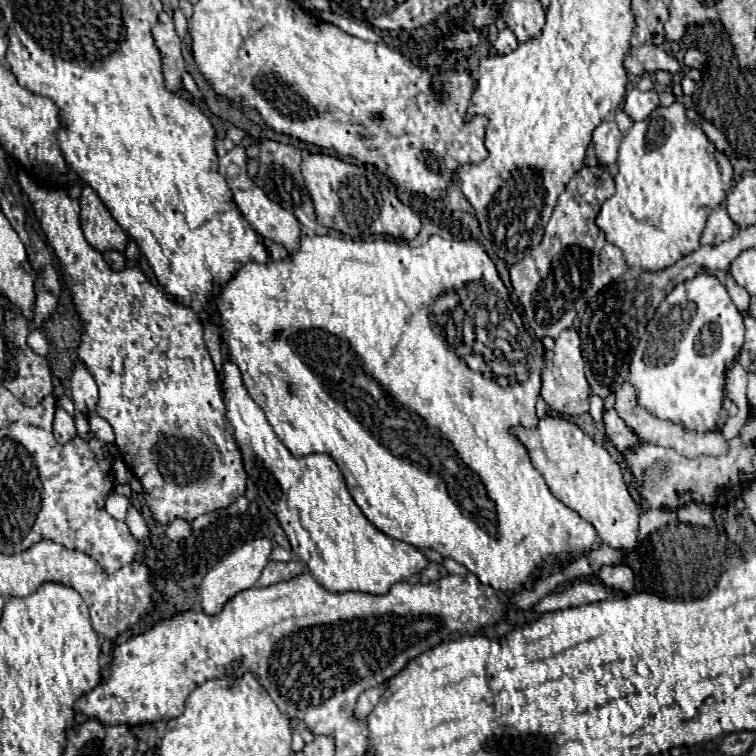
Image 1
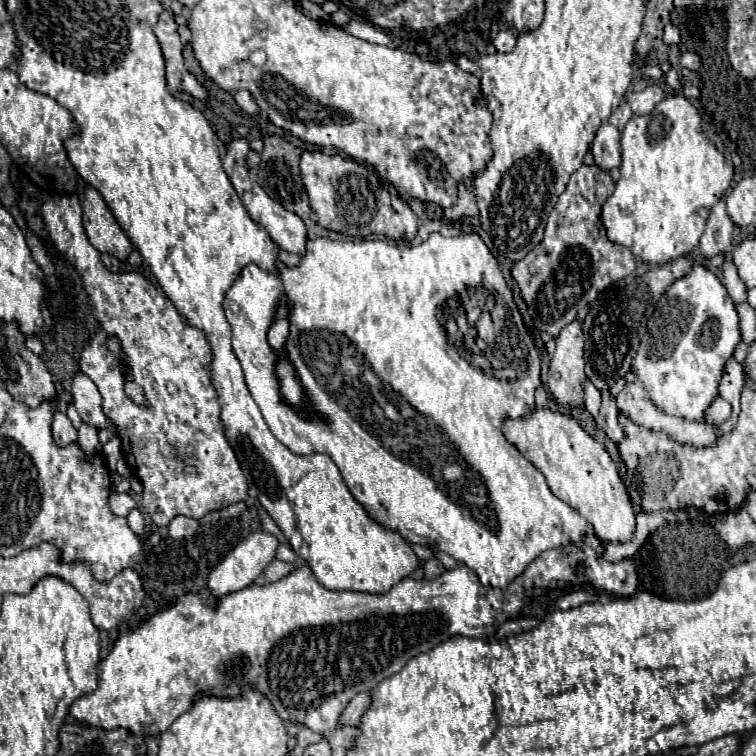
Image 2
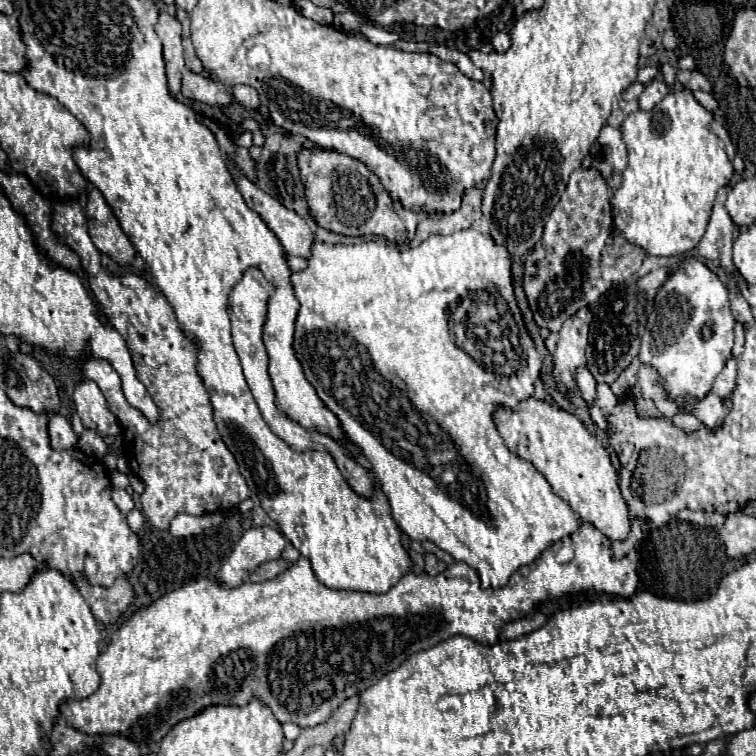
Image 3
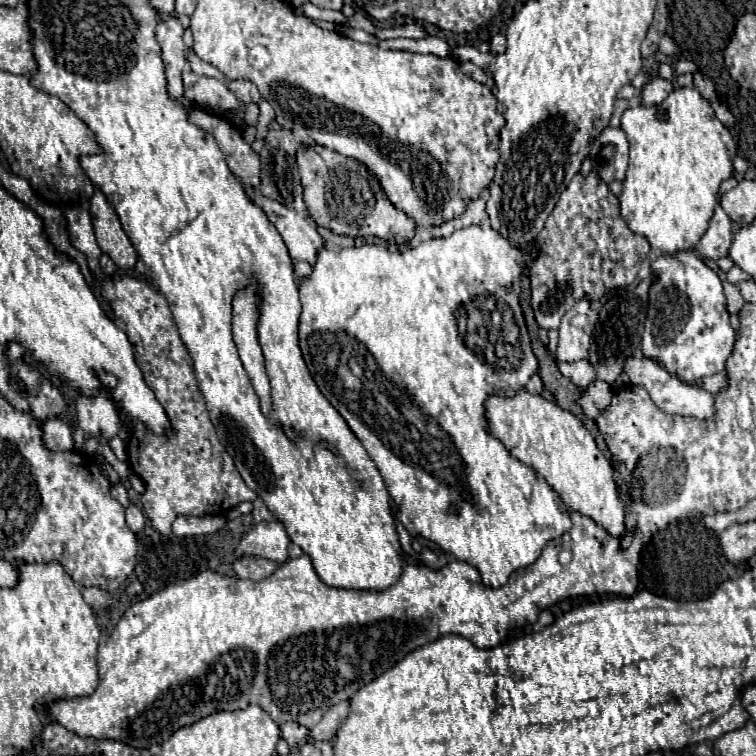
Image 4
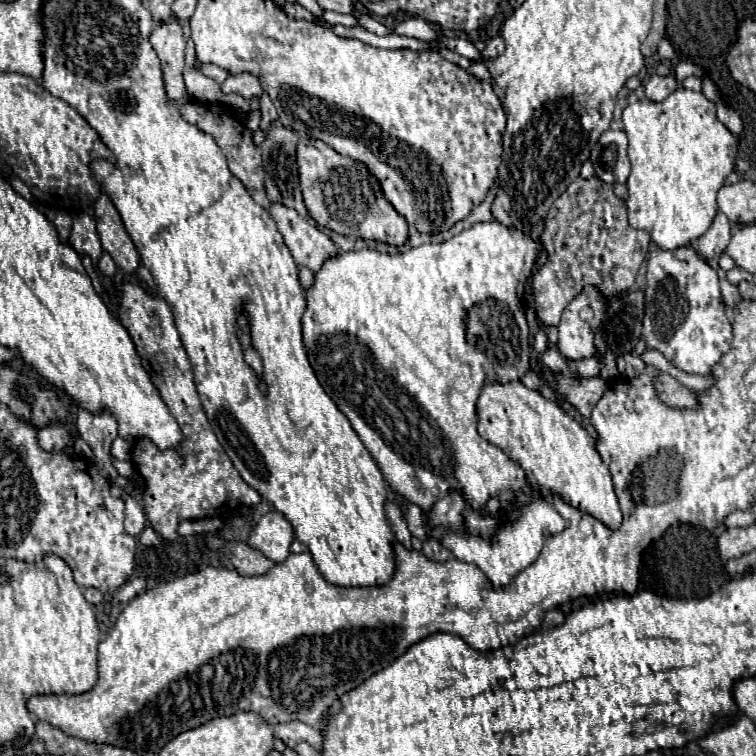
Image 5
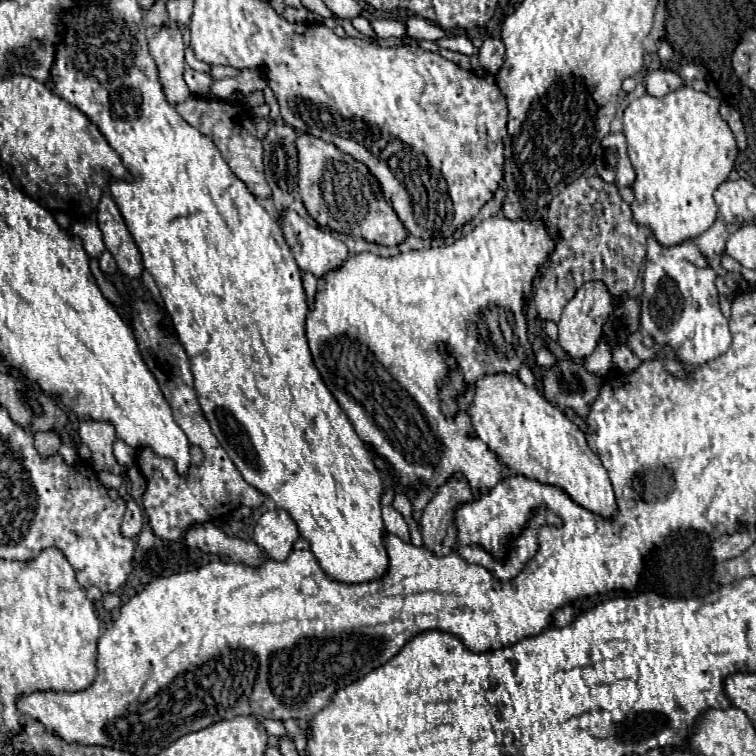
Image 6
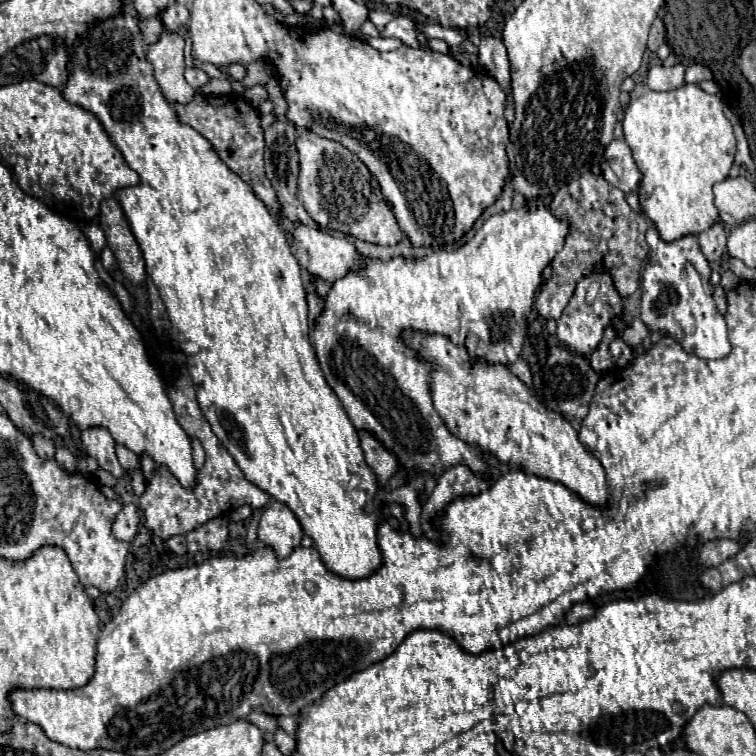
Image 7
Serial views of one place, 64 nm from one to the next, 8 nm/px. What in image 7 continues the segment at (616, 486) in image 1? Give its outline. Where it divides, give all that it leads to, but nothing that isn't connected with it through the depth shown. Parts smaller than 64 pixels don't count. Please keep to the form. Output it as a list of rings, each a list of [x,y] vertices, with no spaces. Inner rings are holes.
[[[402,330],[402,338],[418,358],[432,364],[430,394],[436,412],[446,428],[470,446],[478,446],[494,454],[510,468],[524,468],[540,478],[564,484],[582,500],[594,506],[610,502],[610,492],[602,464],[586,452],[578,440],[578,432],[560,414],[544,408],[530,388],[520,382],[504,364],[472,362],[464,346],[452,344],[442,334],[426,334],[418,330]]]

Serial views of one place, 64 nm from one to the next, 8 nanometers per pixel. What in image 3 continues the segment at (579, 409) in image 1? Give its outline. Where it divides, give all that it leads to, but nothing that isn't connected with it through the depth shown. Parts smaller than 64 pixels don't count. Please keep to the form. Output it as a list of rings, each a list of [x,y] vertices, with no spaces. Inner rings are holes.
[[[580,308],[560,328],[560,340],[554,350],[554,380],[560,392],[574,388],[574,370],[586,364],[588,330],[593,314],[588,308]]]

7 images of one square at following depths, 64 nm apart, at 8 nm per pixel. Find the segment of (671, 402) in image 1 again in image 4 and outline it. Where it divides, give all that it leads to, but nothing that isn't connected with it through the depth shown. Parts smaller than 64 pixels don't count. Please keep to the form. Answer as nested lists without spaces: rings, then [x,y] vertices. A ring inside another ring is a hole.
[[[680,250],[674,256],[662,254],[650,266],[654,282],[650,286],[648,316],[642,334],[644,356],[660,360],[672,376],[686,384],[722,372],[736,338],[718,274],[692,250]]]

